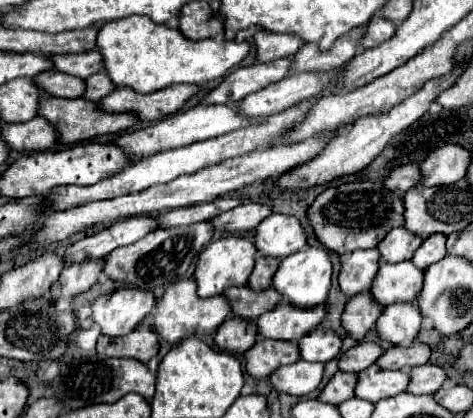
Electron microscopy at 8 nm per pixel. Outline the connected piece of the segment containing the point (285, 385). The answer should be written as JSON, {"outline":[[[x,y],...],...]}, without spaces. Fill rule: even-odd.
{"outline":[[[299,360],[289,366],[281,366],[271,374],[271,382],[279,392],[293,396],[307,396],[313,392],[323,380],[325,364]]]}

